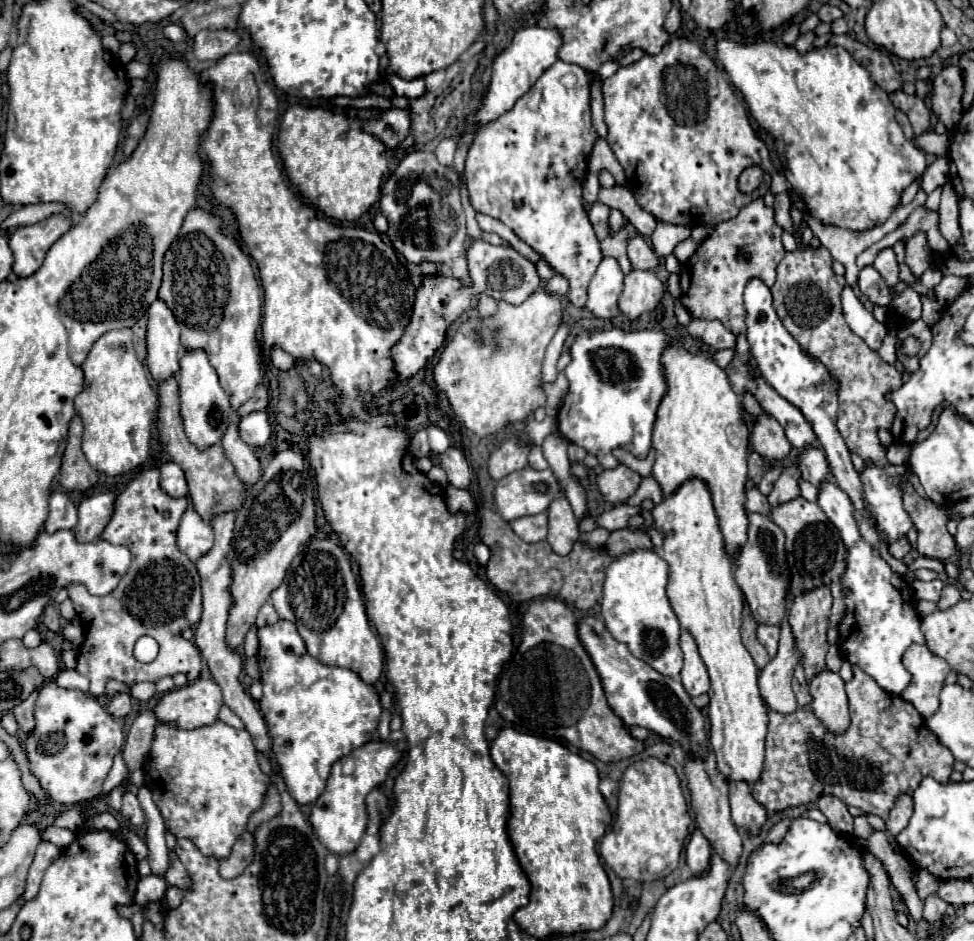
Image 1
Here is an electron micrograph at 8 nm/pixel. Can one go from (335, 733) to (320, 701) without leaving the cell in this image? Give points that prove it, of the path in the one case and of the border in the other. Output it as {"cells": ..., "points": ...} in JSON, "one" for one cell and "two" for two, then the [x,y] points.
{"cells":"one","points":[[338,732]]}

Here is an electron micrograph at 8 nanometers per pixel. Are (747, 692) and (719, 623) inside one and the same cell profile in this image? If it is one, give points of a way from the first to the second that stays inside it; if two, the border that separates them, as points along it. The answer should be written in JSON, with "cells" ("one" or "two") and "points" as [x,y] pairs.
{"cells":"one","points":[[737,658]]}

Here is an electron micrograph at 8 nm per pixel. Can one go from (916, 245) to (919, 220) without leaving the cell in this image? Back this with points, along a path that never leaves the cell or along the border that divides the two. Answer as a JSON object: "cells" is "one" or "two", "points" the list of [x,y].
{"cells":"two","points":[[906,241],[909,238],[911,238],[911,236],[917,234],[917,232],[922,232],[926,236],[928,247],[930,249]]}

